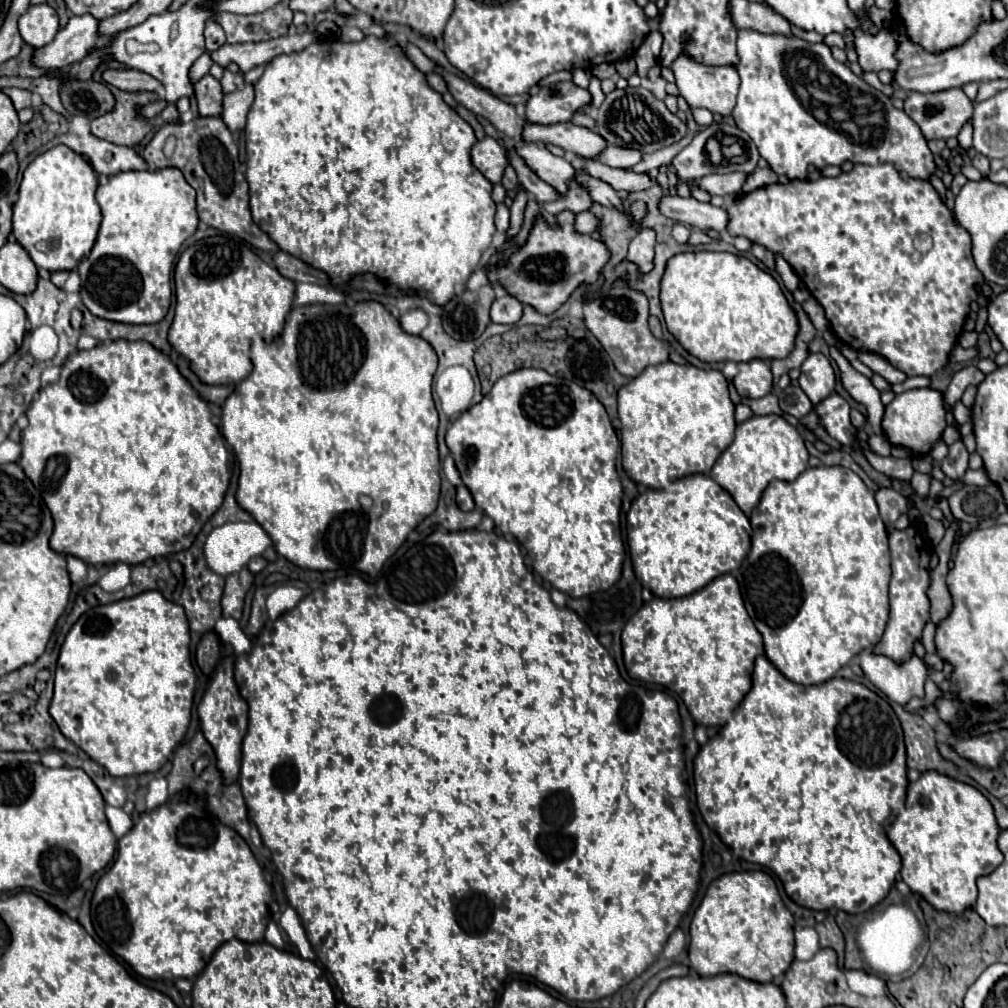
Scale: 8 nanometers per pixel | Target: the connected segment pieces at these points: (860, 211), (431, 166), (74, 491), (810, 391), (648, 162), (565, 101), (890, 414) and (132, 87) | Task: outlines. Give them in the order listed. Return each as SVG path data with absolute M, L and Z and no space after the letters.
M854 164L854 168L850 172L842 172L836 178L818 178L814 182L790 180L786 184L770 184L764 188L756 188L748 194L740 194L736 200L732 200L726 206L726 212L728 212L726 230L732 238L744 236L754 244L760 244L766 250L784 256L784 260L794 268L798 278L806 284L810 294L822 304L826 318L830 322L830 330L842 344L850 346L856 352L874 352L874 354L886 358L894 368L902 370L906 376L932 376L934 372L944 368L950 362L950 352L962 334L964 320L970 314L970 304L976 302L978 296L984 296L986 300L990 300L990 296L992 296L988 282L984 280L982 272L976 268L976 264L972 260L972 238L968 236L968 230L962 228L960 222L952 216L950 208L944 204L944 200L932 188L930 182L918 180L918 178L908 178L894 164L878 164L878 166Z
M386 34L384 38L364 36L364 40L360 42L344 42L340 38L326 36L318 42L312 42L300 52L276 56L266 66L262 78L254 84L254 90L256 98L248 112L244 136L246 180L250 186L250 208L256 224L280 246L280 250L312 264L312 268L328 272L334 286L346 284L354 274L374 272L382 280L388 280L392 288L420 290L422 294L432 296L436 304L444 306L454 296L454 286L468 282L472 270L488 250L496 232L496 204L492 200L492 184L478 168L474 168L470 158L470 150L476 144L472 126L444 102L442 94L430 88L426 76L408 58L406 48L400 46L400 42L392 34Z
M114 340L114 342L100 342L90 350L74 352L64 364L60 378L54 384L44 386L38 392L38 398L32 400L28 412L28 426L22 432L22 456L18 464L24 468L26 476L40 488L40 494L54 518L54 534L50 538L50 548L58 554L78 556L88 564L142 564L144 560L156 556L170 556L184 548L190 548L202 526L208 518L220 508L226 488L230 484L230 468L232 468L232 454L226 448L226 440L220 428L212 422L212 410L208 402L194 390L194 386L180 374L178 366L160 350L156 350L150 342L138 340Z
M810 354L802 364L800 374L800 388L806 392L806 396L812 400L812 404L818 404L834 390L834 370L830 360L824 354Z
M690 132L690 134L686 134L680 142L670 144L668 148L662 148L662 150L652 152L652 154L650 154L650 156L646 156L640 164L636 164L632 170L644 172L644 170L652 170L652 168L658 168L658 166L662 166L662 164L672 162L672 158L674 158L674 156L678 156L678 154L682 152L682 148L686 148L686 146L690 144L690 140L692 140L692 138L694 138L694 134Z
M556 82L544 86L526 102L526 118L530 124L558 124L568 122L572 114L590 104L590 92L578 88L574 82Z
M916 388L916 390L906 390L886 406L884 418L882 418L882 432L888 438L890 444L908 448L912 456L926 456L934 442L942 438L942 432L946 428L946 410L944 410L944 400L942 392L934 388Z
M106 68L102 72L102 80L126 92L156 92L162 86L154 76L132 68Z

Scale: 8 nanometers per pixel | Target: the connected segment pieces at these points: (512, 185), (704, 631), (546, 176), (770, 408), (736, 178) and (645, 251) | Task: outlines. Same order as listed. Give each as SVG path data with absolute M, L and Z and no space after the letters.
M508 166L508 168L506 168L506 172L504 172L502 179L502 185L507 191L515 190L519 187L520 184L517 174L512 166Z
M732 574L718 576L702 590L690 596L670 598L670 600L654 598L652 602L646 602L624 626L622 650L624 650L626 670L632 678L644 682L656 682L676 692L684 700L694 722L702 726L726 724L734 708L740 704L740 700L752 686L754 658L758 654L764 654L762 636L744 608L740 586Z
M524 142L524 144L516 146L516 152L540 176L540 180L550 184L560 196L568 194L568 184L570 182L576 182L580 188L584 188L576 180L576 170L572 168L572 164L566 158L558 158L552 152L548 152L544 144Z
M727 378L728 380L728 386L729 386L729 392L731 400L734 402L734 404L744 403L750 406L752 409L754 415L760 416L760 415L768 415L768 414L776 414L779 416L782 416L784 419L786 419L790 424L793 426L797 426L799 424L799 420L795 419L793 416L784 413L780 407L778 398L774 393L769 393L763 398L752 400L747 398L742 398L738 395L736 392L736 389L734 388L734 385L732 384L732 378Z
M730 172L730 174L708 174L698 180L678 180L686 182L688 186L698 186L700 190L716 196L736 196L746 180L746 174Z
M640 228L634 240L630 242L626 258L636 262L642 272L652 270L652 256L654 256L654 246L656 246L656 232L652 228Z

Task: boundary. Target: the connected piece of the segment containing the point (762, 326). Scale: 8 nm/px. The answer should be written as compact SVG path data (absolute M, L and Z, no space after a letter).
M680 252L666 264L660 302L668 332L702 362L784 358L794 348L798 320L778 282L744 256L728 252Z

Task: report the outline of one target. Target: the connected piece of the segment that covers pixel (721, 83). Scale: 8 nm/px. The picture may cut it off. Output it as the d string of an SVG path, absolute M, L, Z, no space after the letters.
M680 56L680 60L676 60L672 64L672 72L676 76L676 86L678 86L680 94L684 96L684 100L688 102L690 108L706 108L706 110L710 110L714 114L728 116L732 112L732 108L736 106L740 76L732 66L712 68L712 66L696 64L694 60L688 60L686 56Z

